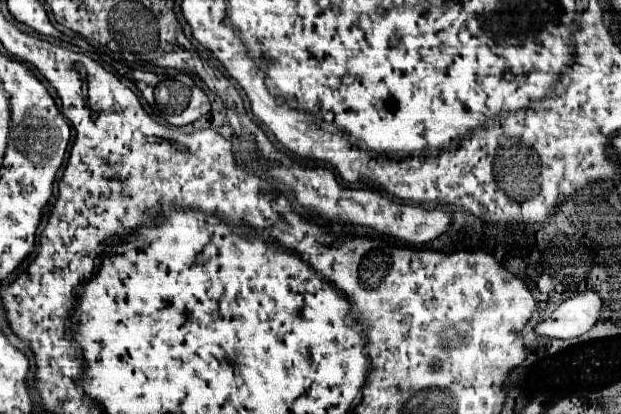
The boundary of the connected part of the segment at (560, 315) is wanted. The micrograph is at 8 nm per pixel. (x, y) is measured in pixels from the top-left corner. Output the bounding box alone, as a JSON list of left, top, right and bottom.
[536,291,602,339]

